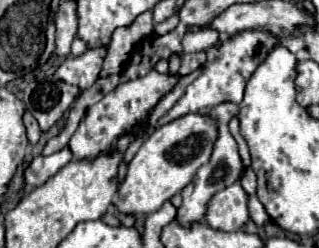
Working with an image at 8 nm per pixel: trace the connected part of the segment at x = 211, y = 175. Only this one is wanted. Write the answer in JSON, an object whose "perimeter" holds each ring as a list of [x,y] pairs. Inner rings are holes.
{"perimeter":[[[224,101],[224,103],[220,103],[220,105],[216,105],[216,107],[212,107],[212,109],[208,111],[208,115],[210,115],[210,117],[214,119],[214,123],[216,123],[218,139],[216,139],[216,143],[214,143],[214,151],[212,151],[210,161],[208,161],[204,167],[200,167],[200,169],[196,171],[192,183],[188,183],[188,185],[182,189],[182,205],[180,205],[180,209],[178,209],[176,219],[178,219],[184,227],[190,227],[194,221],[200,221],[202,215],[206,213],[206,203],[208,203],[208,199],[210,199],[214,193],[218,193],[220,189],[236,183],[236,181],[240,179],[242,171],[244,171],[242,159],[240,159],[240,155],[238,155],[238,145],[236,145],[236,141],[234,141],[234,137],[232,137],[232,133],[230,133],[230,129],[228,129],[230,119],[236,117],[238,111],[240,111],[240,105],[236,105],[236,103],[232,103],[232,101]]]}

